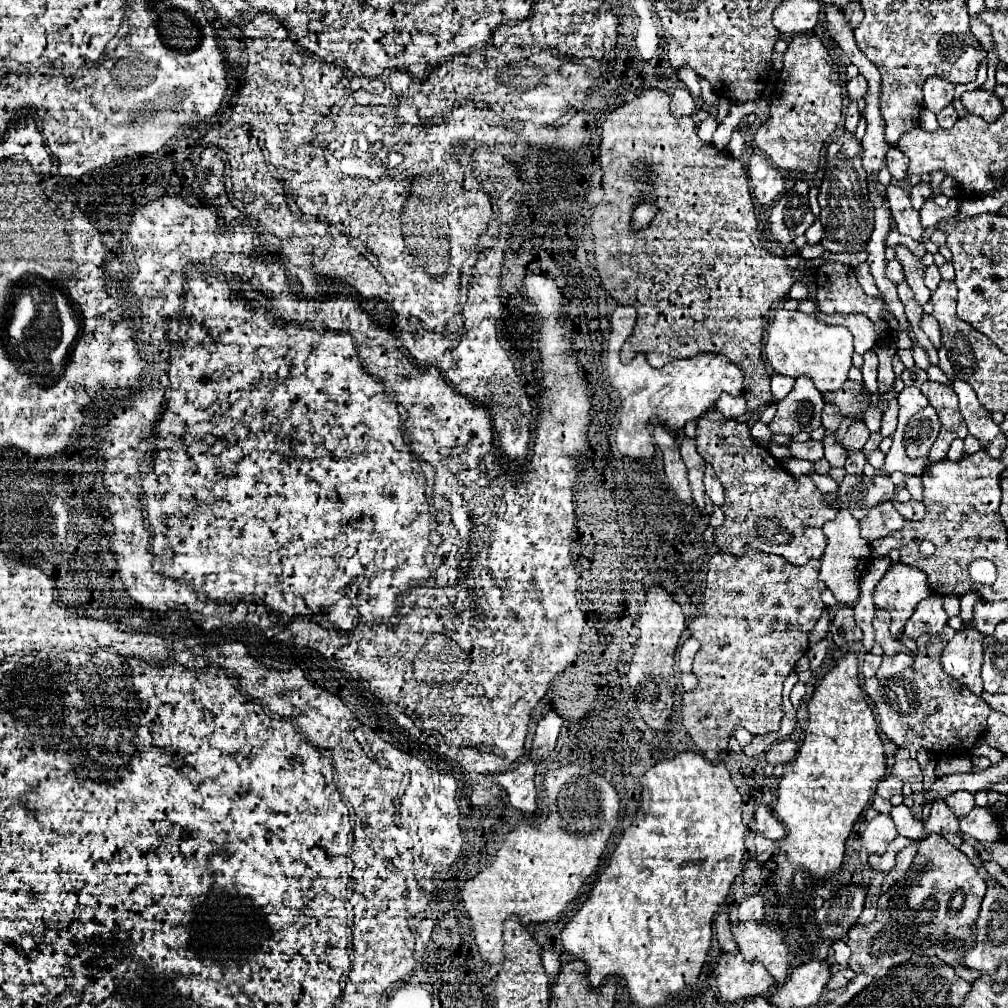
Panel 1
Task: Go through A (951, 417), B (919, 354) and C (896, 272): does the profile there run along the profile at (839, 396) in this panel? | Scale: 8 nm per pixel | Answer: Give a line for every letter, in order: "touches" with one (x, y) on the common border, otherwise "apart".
A: apart
B: apart
C: apart

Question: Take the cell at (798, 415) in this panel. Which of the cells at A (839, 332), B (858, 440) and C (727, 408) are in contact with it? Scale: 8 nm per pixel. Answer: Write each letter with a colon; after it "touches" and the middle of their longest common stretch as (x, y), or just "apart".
A: touches (811, 382)
B: apart
C: apart

